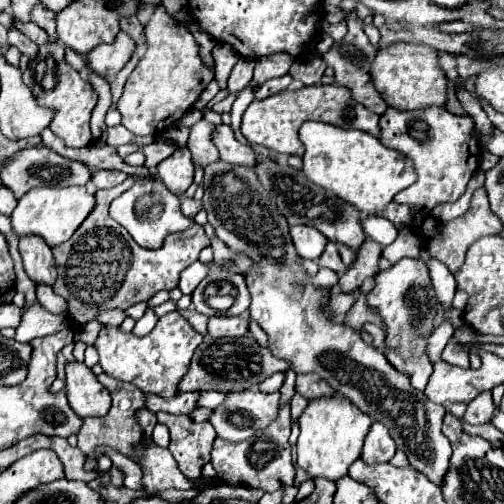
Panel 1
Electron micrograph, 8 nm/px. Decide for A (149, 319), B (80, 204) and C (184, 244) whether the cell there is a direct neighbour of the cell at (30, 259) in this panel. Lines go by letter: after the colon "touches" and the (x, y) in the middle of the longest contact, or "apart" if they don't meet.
A: apart
B: touches (40, 236)
C: touches (55, 267)

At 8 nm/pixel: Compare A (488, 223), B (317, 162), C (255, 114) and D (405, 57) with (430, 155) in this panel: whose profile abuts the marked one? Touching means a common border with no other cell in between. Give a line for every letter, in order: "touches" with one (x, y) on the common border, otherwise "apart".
A: touches (435, 234)
B: touches (407, 157)
C: touches (379, 125)
D: touches (416, 107)

